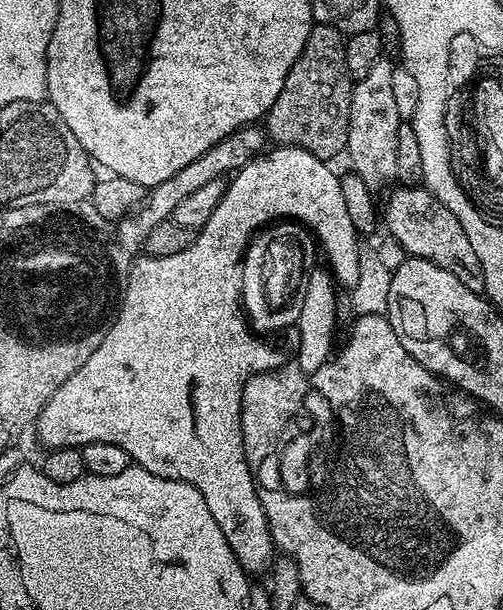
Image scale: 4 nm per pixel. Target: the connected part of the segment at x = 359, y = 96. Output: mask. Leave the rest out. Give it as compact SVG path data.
M381 58L367 72L366 78L355 81L350 98L350 118L348 119L348 146L346 157L351 171L357 172L373 190L380 190L383 184L391 185L396 180L398 170L398 126L400 115L393 93L393 61Z

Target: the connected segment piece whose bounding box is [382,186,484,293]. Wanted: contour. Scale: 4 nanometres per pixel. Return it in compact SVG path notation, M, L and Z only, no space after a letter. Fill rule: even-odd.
M396 186L391 189L388 201L382 204L382 224L400 243L400 248L409 257L417 256L423 260L442 266L442 270L450 270L462 286L475 292L484 292L484 271L482 262L478 262L478 254L474 254L474 246L470 246L470 238L466 238L466 230L462 230L462 222L434 198L423 186Z

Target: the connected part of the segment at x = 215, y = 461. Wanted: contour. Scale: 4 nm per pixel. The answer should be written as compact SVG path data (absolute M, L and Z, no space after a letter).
M276 146L271 150L265 151L259 158L252 160L247 168L241 168L227 181L218 206L214 206L210 218L204 223L204 227L195 233L192 244L186 246L186 250L178 250L178 254L170 254L169 256L144 254L133 259L132 266L128 269L128 283L124 286L124 295L120 301L116 318L108 328L108 333L102 338L98 350L94 350L94 354L90 354L90 358L86 358L86 362L82 362L82 366L76 373L70 378L66 378L66 382L62 382L62 386L58 386L58 390L54 390L50 402L46 402L46 406L39 409L34 420L34 429L36 428L41 442L45 444L45 449L80 448L90 442L114 442L114 446L122 446L122 450L126 450L126 454L130 454L130 458L139 467L150 470L150 474L158 474L167 480L181 480L190 486L194 486L206 498L206 506L210 506L210 514L214 514L214 522L218 522L230 550L236 555L238 562L244 567L244 571L249 574L264 572L271 566L272 562L274 564L274 556L272 560L274 545L272 535L268 529L268 519L264 513L264 507L258 498L256 479L252 477L252 471L246 462L246 454L244 453L242 422L240 421L242 390L252 376L257 376L259 372L271 372L283 368L286 360L284 360L283 354L278 349L271 348L264 340L259 340L248 329L248 324L244 321L246 313L242 307L242 289L246 268L242 261L245 259L246 249L257 230L263 229L281 218L291 218L293 221L311 229L318 244L318 239L320 239L320 244L324 247L329 262L332 263L330 268L338 281L339 287L344 290L351 290L359 278L358 252L361 244L354 222L350 222L350 213L346 211L346 202L342 198L340 176L337 173L328 172L329 165L325 161L301 148Z

